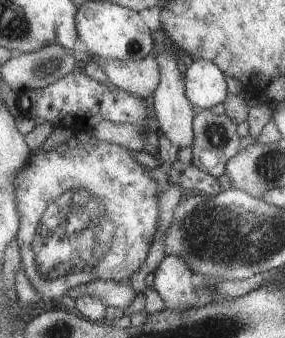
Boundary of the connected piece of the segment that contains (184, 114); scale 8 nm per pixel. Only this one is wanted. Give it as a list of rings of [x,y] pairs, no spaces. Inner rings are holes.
[[[158,26],[156,30],[153,30],[152,36],[156,36],[156,56],[154,56],[154,60],[156,60],[156,66],[158,66],[159,78],[158,84],[156,84],[156,88],[154,88],[154,91],[149,99],[149,111],[153,111],[153,114],[156,116],[157,133],[164,135],[164,137],[166,137],[172,144],[175,144],[178,149],[186,148],[186,146],[193,144],[194,118],[197,109],[193,107],[190,100],[184,98],[184,77],[182,78],[182,76],[180,76],[180,72],[176,70],[178,58],[176,58],[176,62],[174,62],[174,56],[172,56],[172,54],[168,54],[168,48],[172,48],[172,52],[174,52],[172,40],[164,34],[162,26]]]

